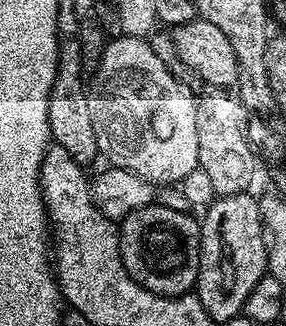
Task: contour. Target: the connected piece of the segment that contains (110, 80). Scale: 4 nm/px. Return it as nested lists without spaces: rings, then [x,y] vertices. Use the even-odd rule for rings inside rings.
[[[116,36],[116,39],[109,41],[104,48],[104,55],[100,57],[98,65],[95,67],[96,75],[87,83],[86,91],[90,106],[91,123],[94,124],[94,133],[97,136],[97,148],[99,153],[105,158],[109,158],[112,166],[117,166],[123,170],[134,172],[138,176],[142,176],[147,182],[153,184],[178,184],[186,176],[190,176],[190,172],[198,169],[200,161],[198,160],[198,108],[196,107],[197,95],[192,94],[192,86],[187,82],[179,82],[177,78],[172,77],[170,68],[166,68],[166,64],[162,64],[162,60],[158,60],[158,56],[154,52],[151,41],[143,38],[130,38],[127,36]]]

